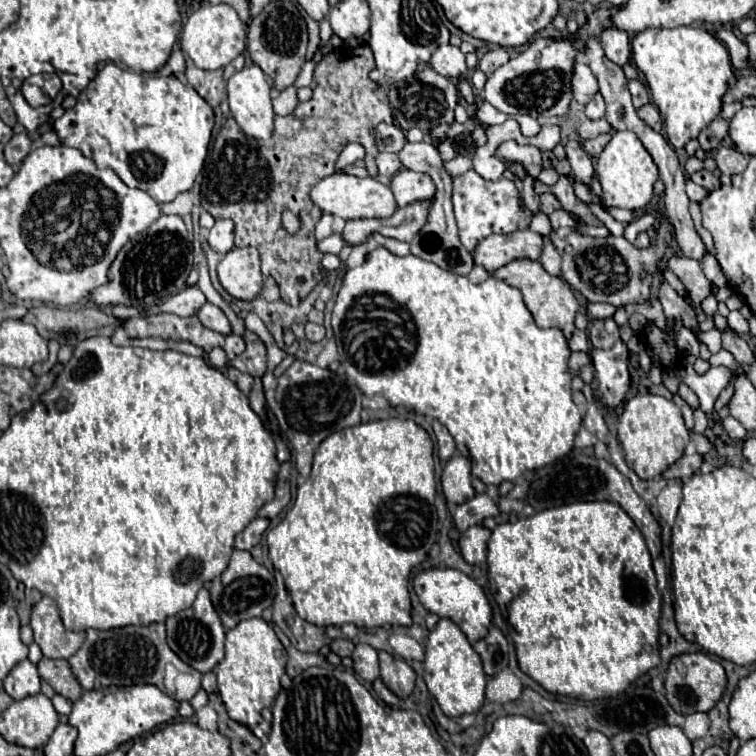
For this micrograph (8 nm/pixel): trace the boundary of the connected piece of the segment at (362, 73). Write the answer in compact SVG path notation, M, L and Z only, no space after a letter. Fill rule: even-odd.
M347 45L337 47L331 51L331 55L325 55L317 69L315 69L315 81L317 87L313 89L313 97L307 103L299 103L299 107L287 115L287 117L275 117L275 131L269 141L255 141L249 139L239 125L235 125L235 119L227 119L219 135L213 143L211 153L211 169L205 167L203 171L203 183L201 183L201 207L209 211L215 219L233 219L235 223L235 247L255 247L261 257L261 273L269 275L277 281L281 289L281 299L289 305L299 305L303 297L323 279L323 271L319 271L319 261L323 253L315 247L315 225L321 219L323 211L311 203L309 191L313 185L317 185L323 177L329 177L335 171L335 161L347 141L361 143L367 151L365 165L369 169L369 175L377 175L377 143L375 143L375 127L379 123L393 123L391 107L387 101L387 89L375 81L369 79L369 73L375 69L375 61L371 57L371 49L367 45L361 45L357 49L351 49ZM289 209L293 211L301 223L299 231L295 235L289 235L281 225L281 213Z

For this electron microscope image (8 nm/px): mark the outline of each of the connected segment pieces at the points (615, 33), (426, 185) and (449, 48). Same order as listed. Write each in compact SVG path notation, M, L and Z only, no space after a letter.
M607 27L601 33L601 45L605 55L617 63L617 65L625 65L631 57L631 45L629 45L629 35L617 27Z
M403 167L391 179L391 191L397 199L397 205L403 207L417 199L431 199L435 195L435 185L427 173L415 173Z
M439 45L439 49L431 55L431 67L449 79L459 79L467 75L467 65L465 65L465 55L461 53L459 47L453 45Z

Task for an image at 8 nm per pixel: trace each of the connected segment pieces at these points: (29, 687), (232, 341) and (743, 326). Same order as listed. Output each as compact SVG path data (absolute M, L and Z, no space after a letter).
M29 659L15 665L13 671L5 679L5 691L13 699L37 695L41 691L41 679L39 679L39 673L37 673L37 665L33 665Z
M227 335L227 341L225 341L225 353L227 353L227 359L233 361L239 353L243 353L245 345L243 345L243 337L239 335Z
M731 311L727 321L729 321L729 329L735 331L737 335L743 335L743 333L749 331L749 323L747 323L747 319L739 311Z

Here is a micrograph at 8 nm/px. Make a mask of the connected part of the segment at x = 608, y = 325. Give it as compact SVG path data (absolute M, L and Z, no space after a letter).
M611 317L603 321L595 321L593 327L589 329L589 337L595 347L611 349L611 345L619 339L619 327Z

